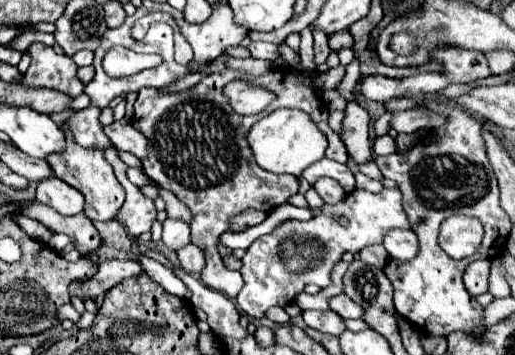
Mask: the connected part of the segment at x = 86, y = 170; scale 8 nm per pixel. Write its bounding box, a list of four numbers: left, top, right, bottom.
[47,124,125,222]

